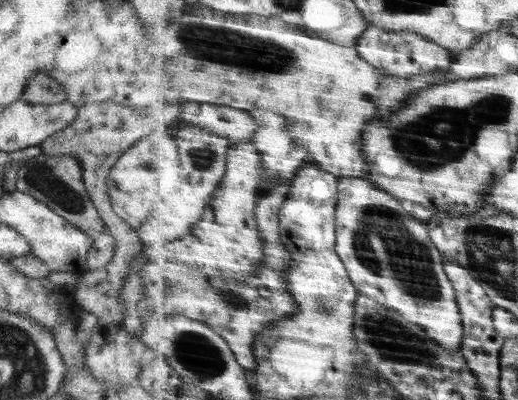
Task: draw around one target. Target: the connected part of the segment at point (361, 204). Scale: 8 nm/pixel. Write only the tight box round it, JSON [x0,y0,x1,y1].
[337,177,465,352]

